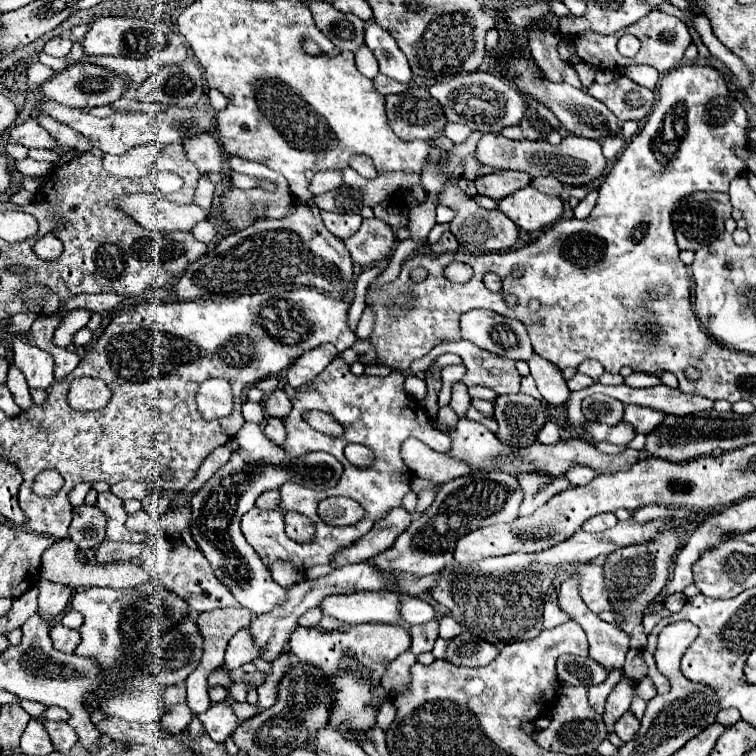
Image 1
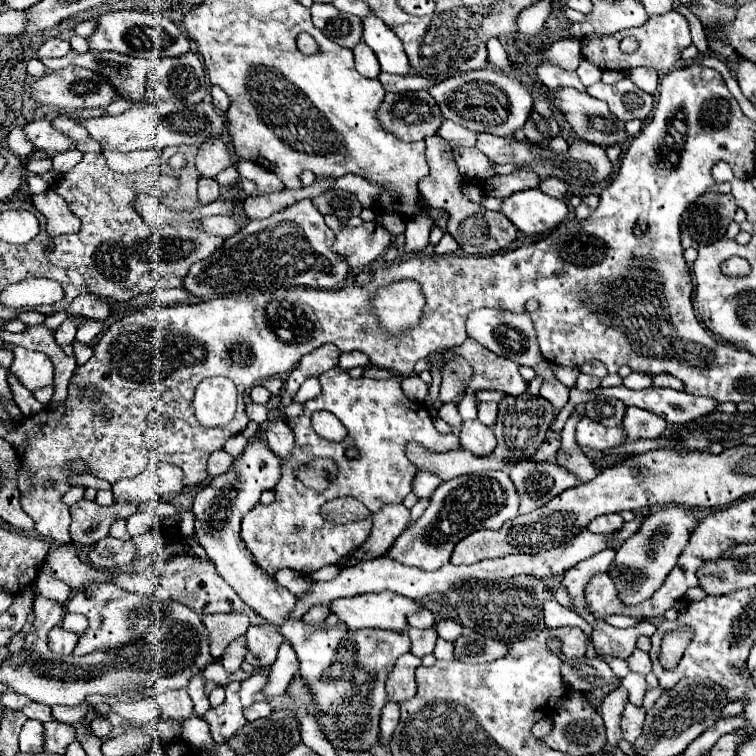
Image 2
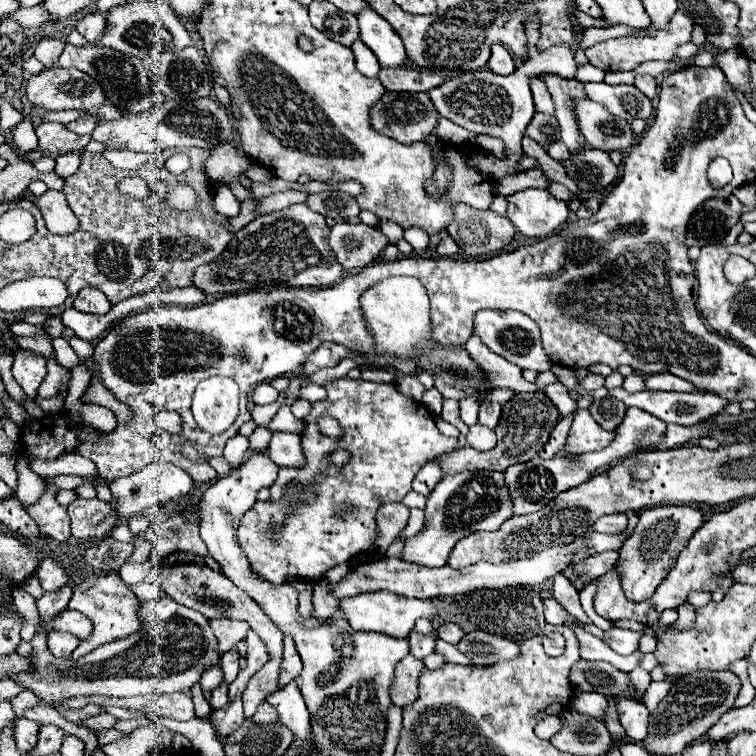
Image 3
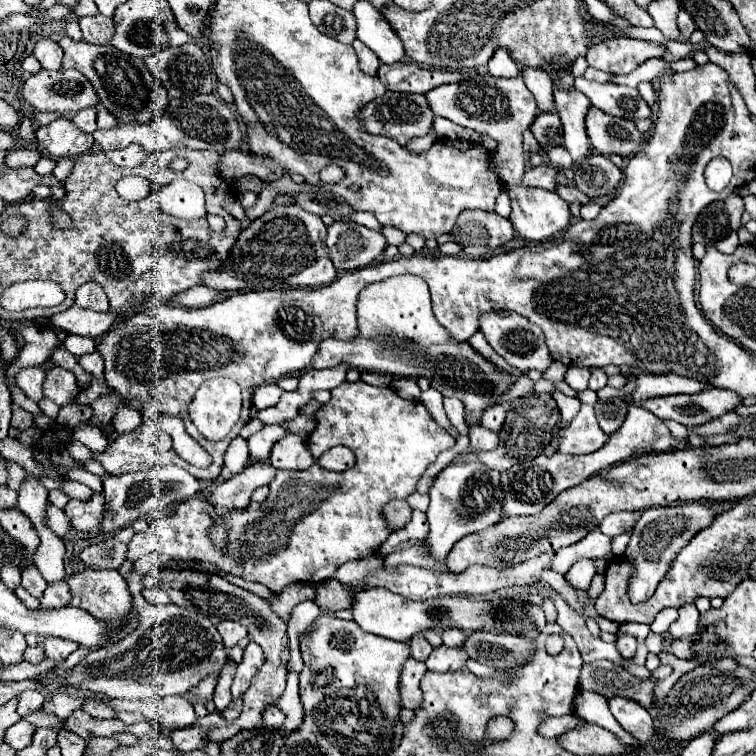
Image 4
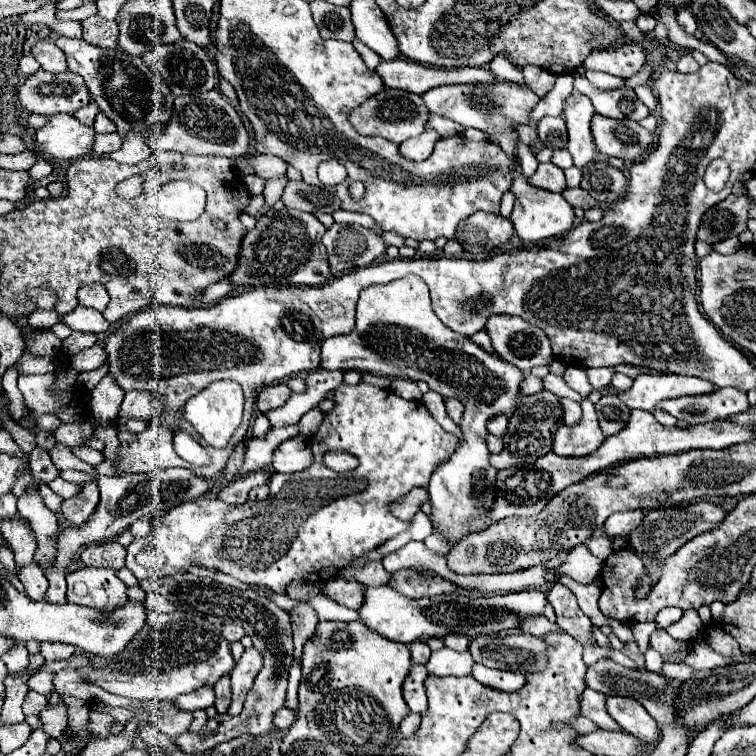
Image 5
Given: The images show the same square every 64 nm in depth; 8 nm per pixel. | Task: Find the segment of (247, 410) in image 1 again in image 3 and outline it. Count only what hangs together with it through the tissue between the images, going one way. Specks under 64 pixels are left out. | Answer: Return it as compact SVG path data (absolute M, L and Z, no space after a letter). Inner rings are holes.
M280 394L280 398L278 398L276 402L272 402L272 404L254 406L254 408L250 410L252 420L254 420L258 426L266 426L266 424L272 420L272 416L278 412L278 408L280 408L282 404L284 404L284 394Z

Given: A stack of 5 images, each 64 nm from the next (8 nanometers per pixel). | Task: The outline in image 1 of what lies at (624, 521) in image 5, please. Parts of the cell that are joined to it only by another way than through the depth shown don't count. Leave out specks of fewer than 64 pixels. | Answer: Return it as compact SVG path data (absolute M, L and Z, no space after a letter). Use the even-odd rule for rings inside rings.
M600 514L600 516L592 516L590 520L586 520L580 528L584 532L604 532L608 528L612 528L612 524L616 524L618 518L614 514Z

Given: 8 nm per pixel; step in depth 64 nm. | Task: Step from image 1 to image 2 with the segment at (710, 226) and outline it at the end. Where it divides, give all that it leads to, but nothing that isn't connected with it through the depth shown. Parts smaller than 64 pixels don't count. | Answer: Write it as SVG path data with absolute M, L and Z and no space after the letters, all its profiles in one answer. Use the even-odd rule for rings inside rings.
M706 192L696 198L682 216L680 238L684 248L700 248L724 236L726 226L732 222L736 202L732 194Z

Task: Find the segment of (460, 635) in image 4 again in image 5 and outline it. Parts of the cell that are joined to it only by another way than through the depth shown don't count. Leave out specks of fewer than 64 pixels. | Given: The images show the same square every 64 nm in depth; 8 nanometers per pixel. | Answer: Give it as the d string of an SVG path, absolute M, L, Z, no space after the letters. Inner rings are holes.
M448 634L444 636L444 646L452 648L452 650L458 650L458 652L464 652L468 648L468 638L466 636L460 636L460 634Z

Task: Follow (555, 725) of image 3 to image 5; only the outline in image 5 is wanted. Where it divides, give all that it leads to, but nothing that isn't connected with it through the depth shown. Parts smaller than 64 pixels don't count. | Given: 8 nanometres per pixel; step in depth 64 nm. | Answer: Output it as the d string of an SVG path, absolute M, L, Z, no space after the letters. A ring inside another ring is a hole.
M584 716L570 718L570 724L572 724L572 728L574 728L578 734L582 734L582 732L592 732L592 730L596 730L596 728L598 728L594 722L590 722L590 720L588 720L588 718L584 718Z

